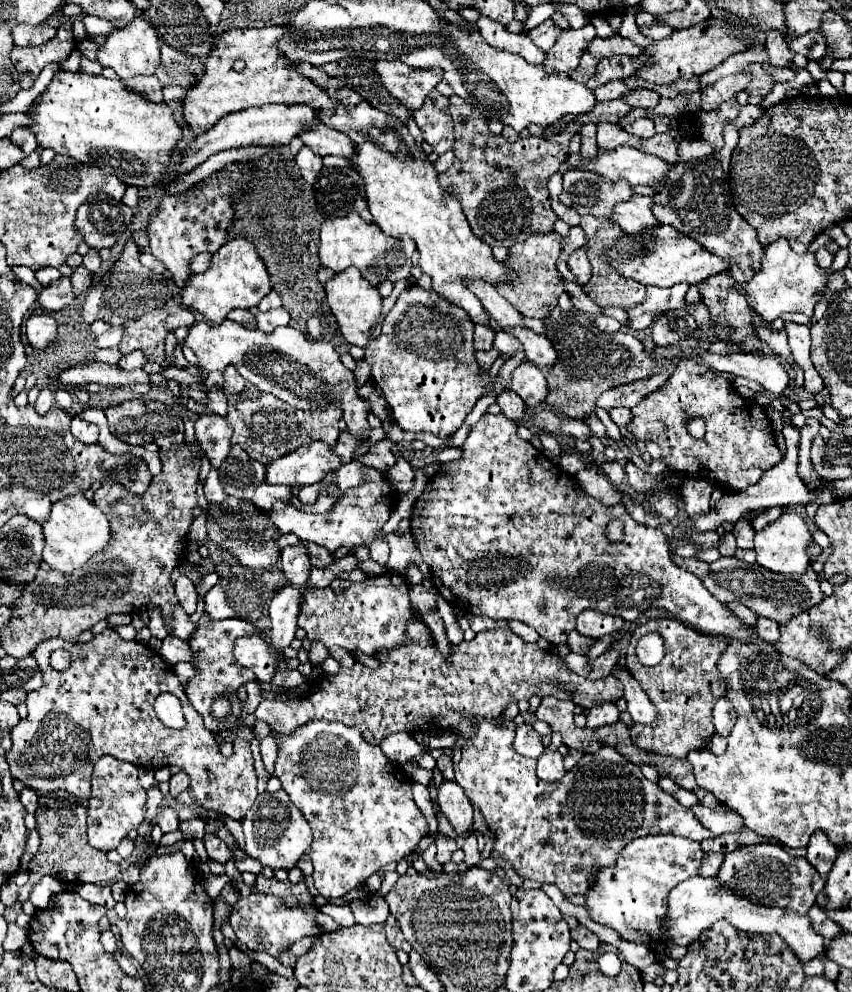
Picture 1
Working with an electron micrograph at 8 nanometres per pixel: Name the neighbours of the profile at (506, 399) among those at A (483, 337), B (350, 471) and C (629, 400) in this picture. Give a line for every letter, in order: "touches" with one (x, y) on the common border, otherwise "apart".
A: apart
B: apart
C: apart

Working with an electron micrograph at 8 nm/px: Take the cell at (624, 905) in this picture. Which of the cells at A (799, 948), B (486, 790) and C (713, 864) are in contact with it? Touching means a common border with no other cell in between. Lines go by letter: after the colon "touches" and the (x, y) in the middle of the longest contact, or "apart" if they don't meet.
A: touches (672, 889)
B: touches (628, 843)
C: touches (701, 863)

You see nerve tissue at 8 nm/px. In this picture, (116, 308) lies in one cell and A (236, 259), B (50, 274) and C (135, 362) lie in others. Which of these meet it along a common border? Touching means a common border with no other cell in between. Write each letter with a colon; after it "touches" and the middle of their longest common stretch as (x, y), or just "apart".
A: touches (184, 307)
B: apart
C: touches (140, 352)

